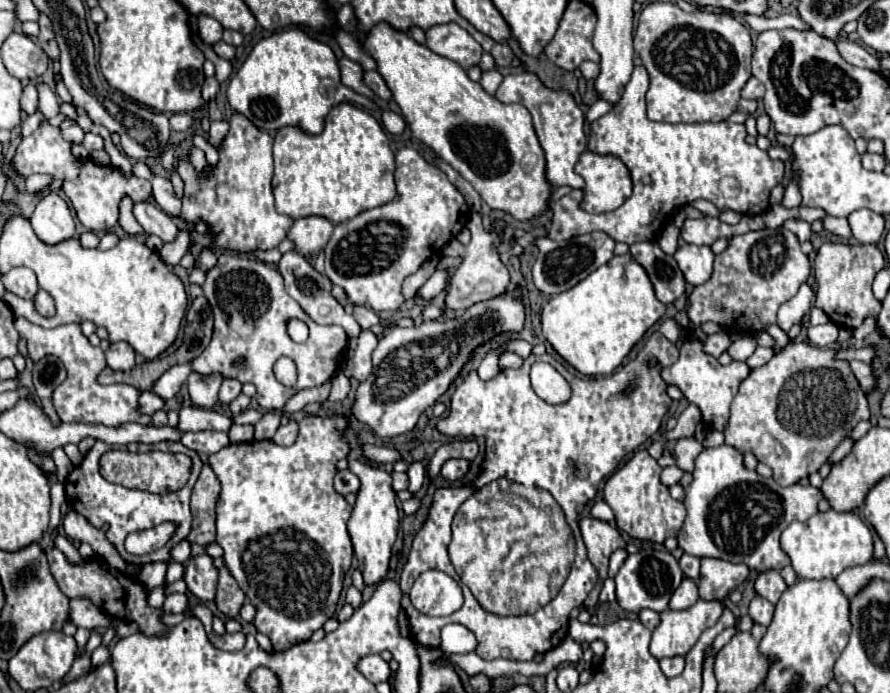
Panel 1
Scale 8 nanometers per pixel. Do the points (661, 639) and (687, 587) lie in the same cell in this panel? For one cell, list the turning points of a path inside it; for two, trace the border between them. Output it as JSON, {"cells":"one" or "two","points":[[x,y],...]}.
{"cells":"two","points":[[669,608],[674,611],[683,611],[688,609],[688,607],[692,607],[700,598]]}

